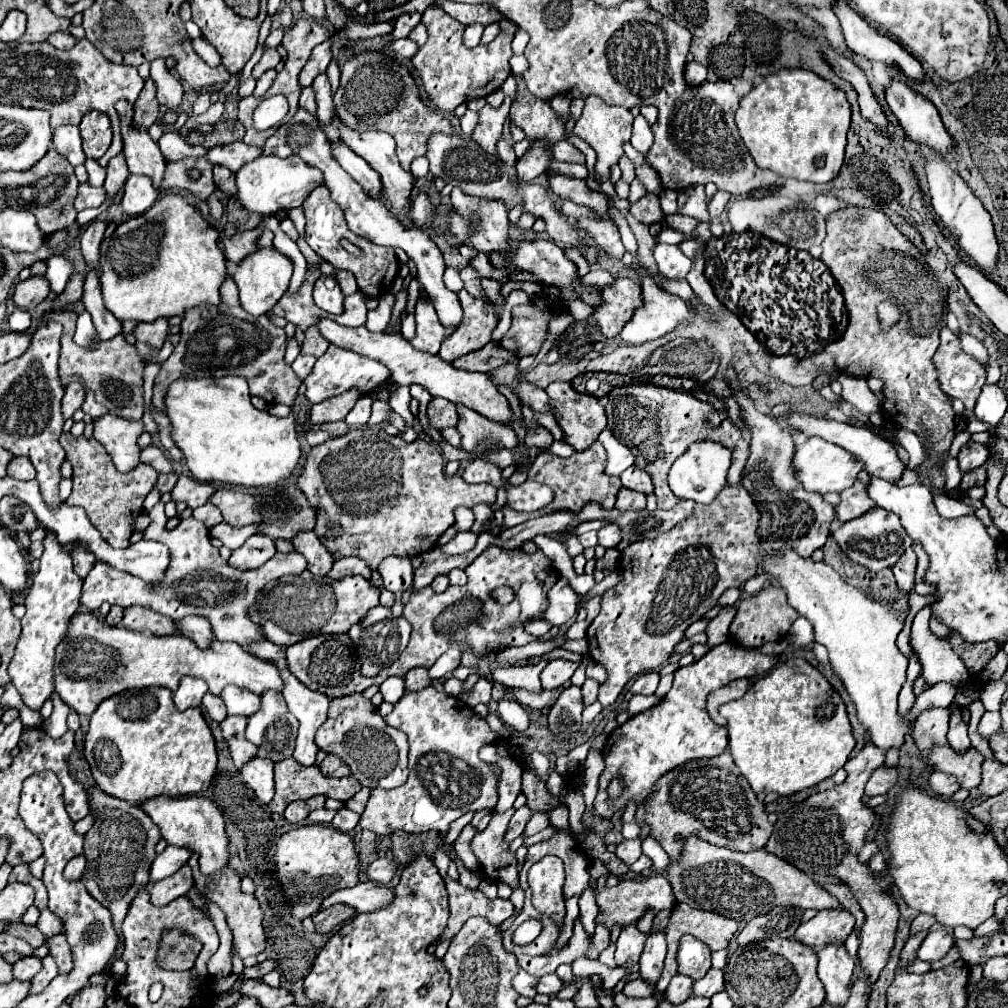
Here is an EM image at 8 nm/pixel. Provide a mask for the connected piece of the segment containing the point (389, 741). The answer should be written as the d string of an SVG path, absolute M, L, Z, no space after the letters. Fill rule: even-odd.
M348 694L348 696L338 696L330 700L330 710L328 710L328 720L318 728L316 734L316 744L318 748L326 750L328 754L338 754L352 770L352 776L368 788L398 788L406 782L408 778L408 740L406 736L392 728L386 726L386 722L382 720L382 716L374 710L370 700L364 700L362 694Z

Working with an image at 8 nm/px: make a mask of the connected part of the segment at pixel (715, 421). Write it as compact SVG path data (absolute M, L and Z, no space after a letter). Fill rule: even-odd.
M630 384L614 388L608 394L608 406L606 406L606 416L608 416L608 428L612 430L614 438L628 446L632 454L636 456L636 466L646 470L652 476L654 482L654 496L658 500L658 508L672 508L680 500L672 494L668 488L668 470L674 464L678 456L682 456L690 444L712 440L720 442L726 448L732 450L732 464L727 474L729 485L738 485L740 474L744 470L746 458L748 458L748 440L742 438L742 430L728 422L710 402L702 402L690 392L666 392L662 386L654 384ZM622 394L630 396L638 404L622 404ZM636 406L644 406L646 410L636 410Z

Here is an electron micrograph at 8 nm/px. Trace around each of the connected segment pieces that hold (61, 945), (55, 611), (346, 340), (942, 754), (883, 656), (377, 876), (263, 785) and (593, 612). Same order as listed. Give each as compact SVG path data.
M58 932L58 934L50 936L50 938L46 938L44 946L48 946L48 950L50 950L48 954L56 960L60 974L66 974L72 968L72 956L70 956L70 946L68 946L64 934Z
M54 530L44 536L44 554L40 568L34 574L32 586L26 596L26 614L22 618L22 634L16 644L16 654L10 662L10 678L20 692L24 704L32 710L40 710L44 700L54 692L54 654L68 630L68 622L80 606L82 580L72 572L72 558L58 544Z
M320 318L316 322L316 328L320 330L320 334L328 342L332 342L336 346L344 346L346 350L354 350L354 352L358 352L362 356L368 356L368 358L374 358L374 360L380 360L382 364L386 364L386 368L392 372L394 382L400 384L400 386L420 384L432 396L446 398L446 400L450 400L454 404L464 404L466 408L486 416L492 422L506 424L506 426L510 426L514 422L514 412L512 412L508 400L496 390L496 386L490 382L488 374L456 370L452 364L442 362L442 358L412 348L410 342L404 340L400 334L384 334L384 332L382 334L374 334L366 326L346 328L346 326L340 326L338 322L334 322L330 318Z
M948 744L932 746L926 754L930 766L940 772L954 774L962 788L970 790L980 784L980 764L982 756L976 748L968 748L966 752L956 752Z
M784 550L780 554L764 554L762 568L776 576L786 594L790 606L798 610L800 616L808 618L814 626L816 642L824 644L830 654L830 662L834 672L840 674L854 706L858 720L866 728L870 740L880 746L882 750L888 750L892 746L900 748L904 742L904 734L908 730L908 722L912 716L920 714L926 708L948 708L954 700L956 688L946 682L934 684L930 690L916 696L916 702L908 716L900 718L898 708L898 692L902 684L906 682L906 656L898 650L896 638L902 630L902 620L880 606L876 600L860 592L858 588L846 584L832 566L826 566L824 562L812 562L810 558L800 558L792 550Z
M378 858L378 860L374 860L372 864L368 864L368 868L366 868L366 876L370 878L370 880L376 880L376 882L380 882L380 884L390 884L390 880L394 878L394 874L396 874L396 864L392 862L392 860L388 860L388 858Z
M256 756L250 762L246 762L242 768L244 768L244 774L246 774L248 786L256 792L258 800L267 805L274 796L274 778L272 778L274 764L266 758Z
M592 596L590 600L586 600L584 602L584 610L586 610L586 620L588 622L592 622L596 616L598 616L598 612L600 612L600 596Z

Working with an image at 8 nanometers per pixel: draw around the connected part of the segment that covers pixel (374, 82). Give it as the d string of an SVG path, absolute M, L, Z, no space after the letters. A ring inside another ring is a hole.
M378 52L354 56L342 66L342 80L334 94L334 104L340 122L350 130L388 132L396 140L396 156L404 170L410 170L416 156L426 154L426 140L432 132L452 134L450 120L428 110L428 106L418 98L418 86L414 84L408 68Z

